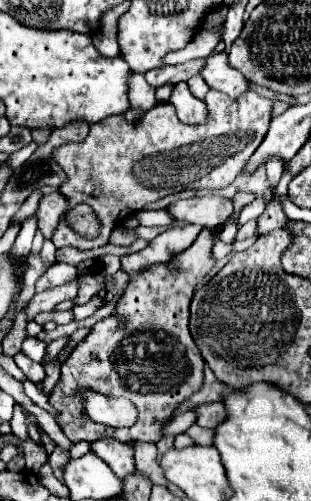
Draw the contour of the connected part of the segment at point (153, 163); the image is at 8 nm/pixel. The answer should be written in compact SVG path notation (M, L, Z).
M209 90L209 94L205 96L205 104L207 104L209 114L203 124L191 126L182 123L176 116L175 108L169 102L165 102L165 104L157 104L155 108L151 108L147 116L143 116L143 119L133 124L129 124L125 116L121 114L109 116L107 120L101 120L99 124L91 126L91 132L83 144L65 144L63 148L59 148L59 152L55 152L55 158L67 174L67 180L59 186L59 192L67 198L67 206L65 206L63 216L59 218L59 224L53 232L51 242L57 248L63 248L63 246L79 248L79 246L91 246L93 240L97 240L97 238L79 236L67 224L67 218L65 218L67 212L79 204L91 206L91 210L95 212L101 224L101 232L99 232L101 236L103 232L107 232L107 228L113 230L113 226L121 224L121 220L133 216L135 212L143 210L149 202L155 202L163 196L169 196L169 194L175 194L187 188L217 190L217 188L229 186L237 178L237 174L243 170L243 164L247 164L251 154L263 142L269 130L273 104L269 98L257 94L255 90L247 90L235 100L225 96L223 92Z

